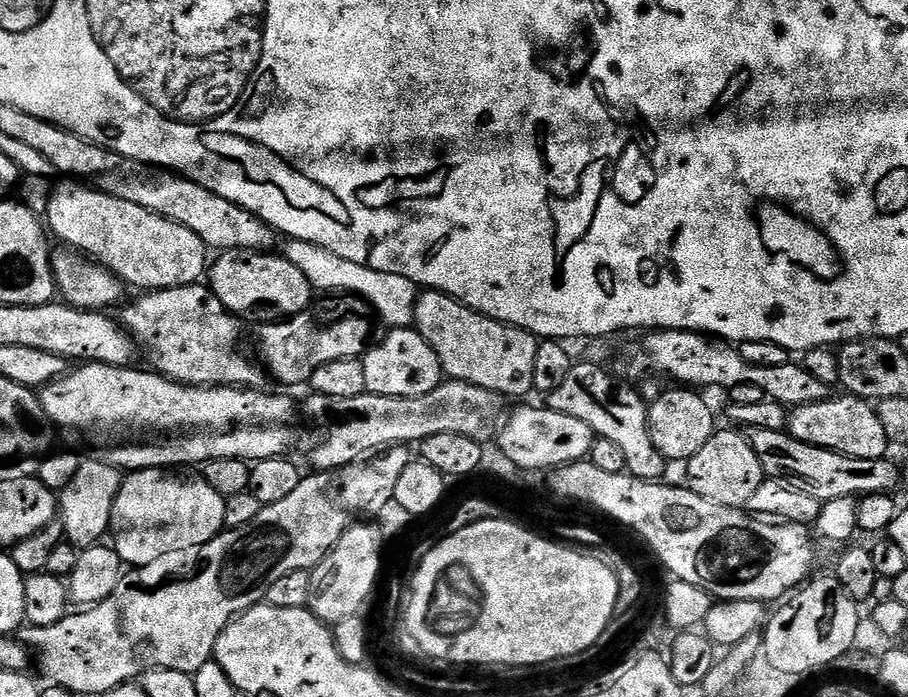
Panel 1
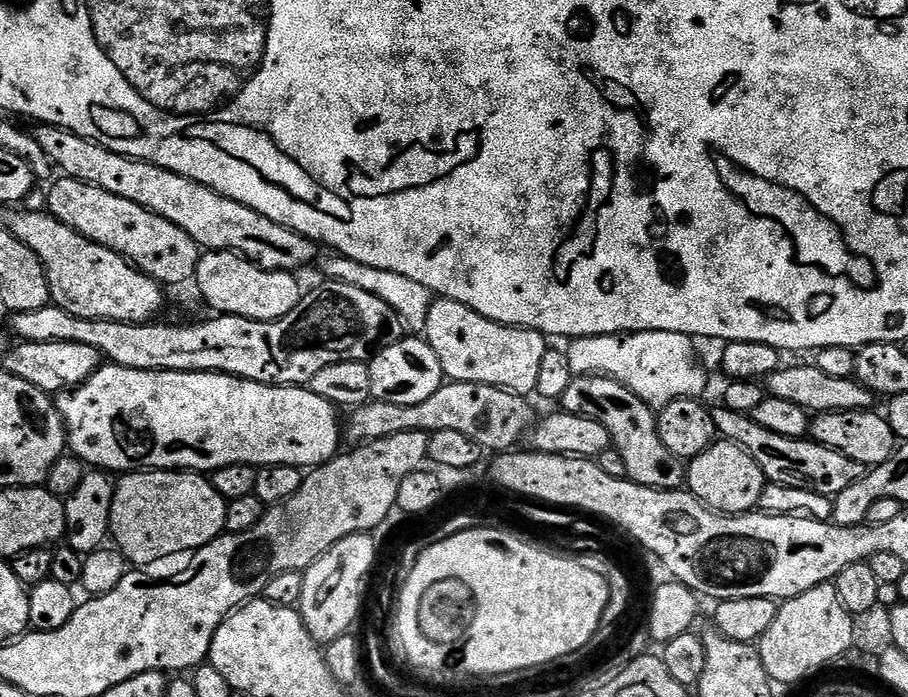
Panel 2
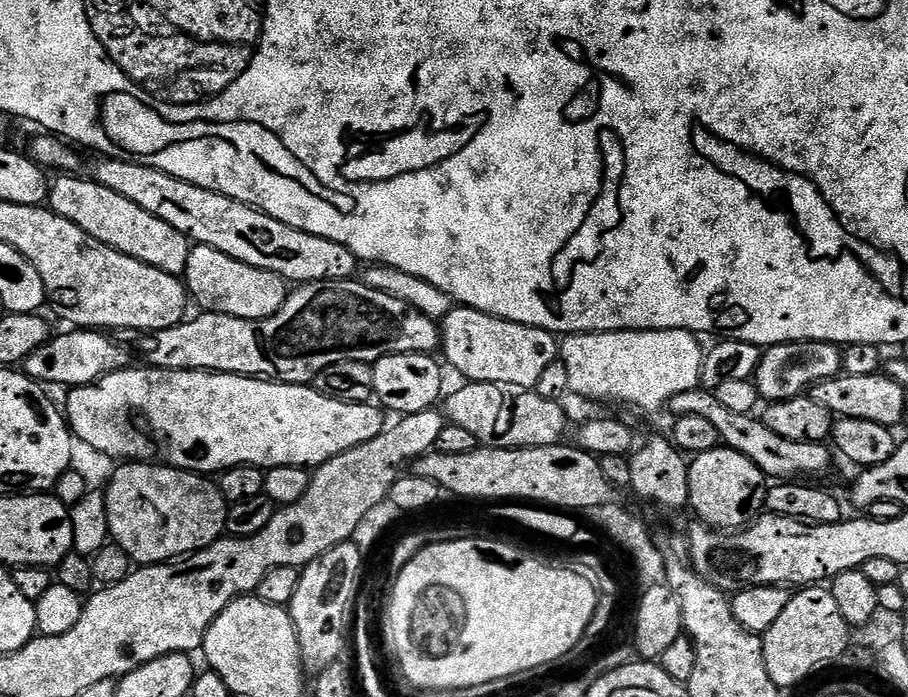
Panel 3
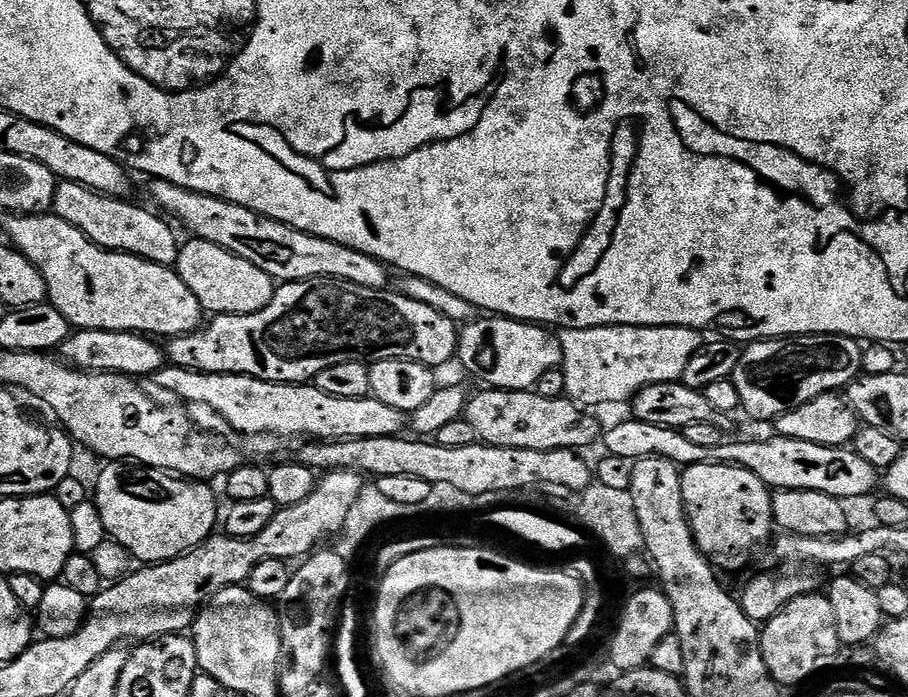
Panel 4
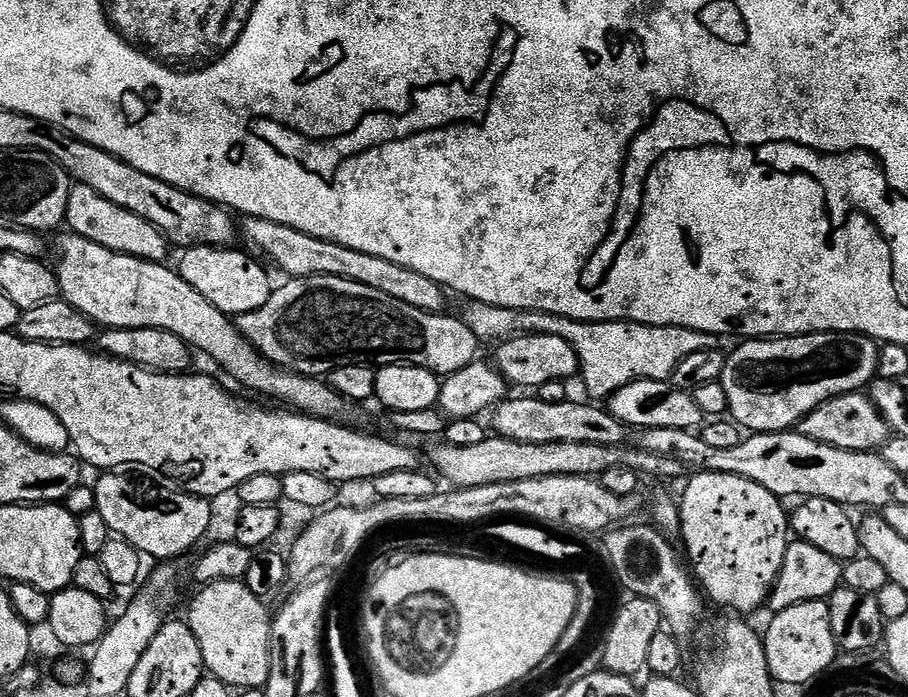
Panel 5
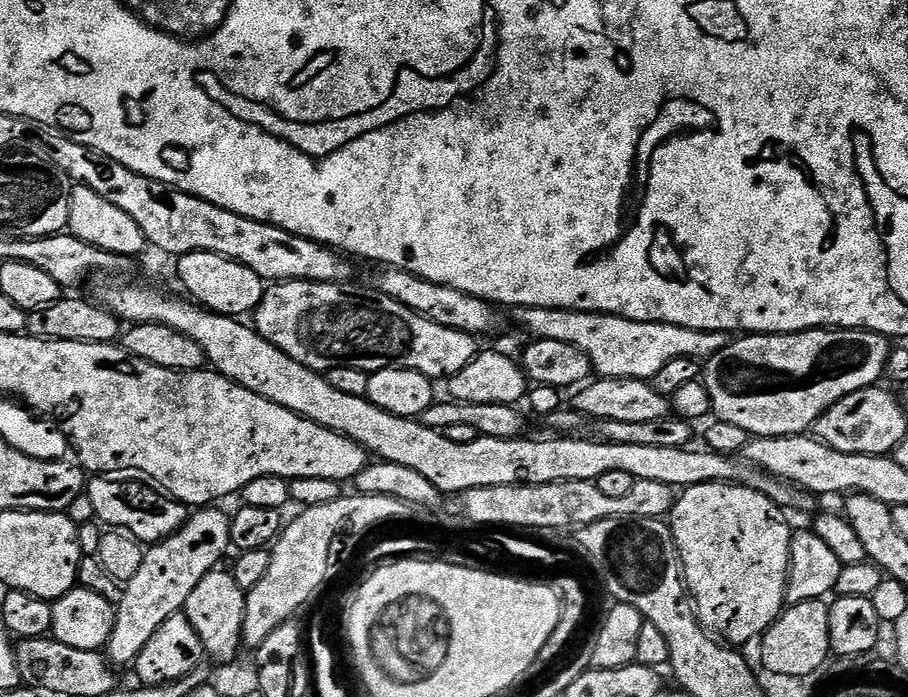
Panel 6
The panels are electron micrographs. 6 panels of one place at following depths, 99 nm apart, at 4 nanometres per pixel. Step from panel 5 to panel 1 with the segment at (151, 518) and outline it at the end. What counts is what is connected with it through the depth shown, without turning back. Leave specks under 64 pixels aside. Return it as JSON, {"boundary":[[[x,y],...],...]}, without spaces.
{"boundary":[[[142,468],[123,477],[118,498],[112,511],[110,540],[125,565],[137,564],[144,568],[147,564],[156,564],[163,556],[172,556],[175,552],[188,552],[191,548],[203,549],[215,536],[225,531],[225,497],[214,490],[202,478],[191,480],[188,476],[172,476],[171,471],[158,468]]]}

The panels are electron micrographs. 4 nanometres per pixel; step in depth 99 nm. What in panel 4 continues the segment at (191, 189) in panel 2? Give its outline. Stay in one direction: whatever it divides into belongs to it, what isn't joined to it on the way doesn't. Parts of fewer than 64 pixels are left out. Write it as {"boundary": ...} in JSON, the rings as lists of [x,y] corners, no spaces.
{"boundary":[[[153,179],[151,184],[152,200],[157,204],[155,207],[165,208],[160,210],[169,217],[178,216],[192,231],[191,235],[195,239],[214,242],[230,250],[230,254],[238,254],[238,258],[254,262],[258,270],[266,270],[266,274],[270,274],[277,282],[345,280],[367,288],[384,290],[389,287],[389,265],[375,260],[370,254],[362,254],[338,242],[323,240],[320,236],[311,236],[309,232],[300,232],[297,228],[271,220],[269,216],[258,214],[246,206],[231,204],[228,200],[219,200],[216,196],[207,196],[201,192],[191,192],[168,180]]]}

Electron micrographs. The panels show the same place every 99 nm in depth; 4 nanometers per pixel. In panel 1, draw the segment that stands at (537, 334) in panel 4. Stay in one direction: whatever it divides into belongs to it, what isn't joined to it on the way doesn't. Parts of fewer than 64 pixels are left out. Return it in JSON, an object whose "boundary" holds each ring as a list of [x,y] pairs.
{"boundary":[[[424,290],[416,297],[415,331],[434,350],[440,363],[440,371],[449,380],[470,382],[479,388],[494,390],[500,396],[524,396],[534,389],[534,354],[536,353],[537,337],[525,328],[515,328],[513,324],[503,324],[475,312],[465,304],[460,304],[454,297],[444,292]]]}

